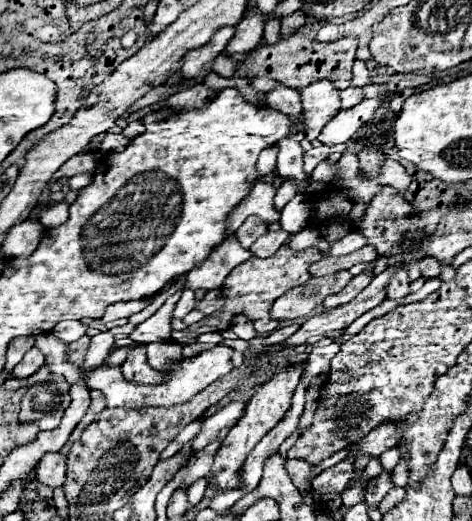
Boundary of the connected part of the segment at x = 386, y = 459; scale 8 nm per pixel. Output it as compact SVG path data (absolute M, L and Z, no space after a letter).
M393 447L393 449L387 449L381 457L379 457L379 461L381 461L381 467L383 467L383 471L393 471L393 467L397 465L397 461L399 461L399 451Z

